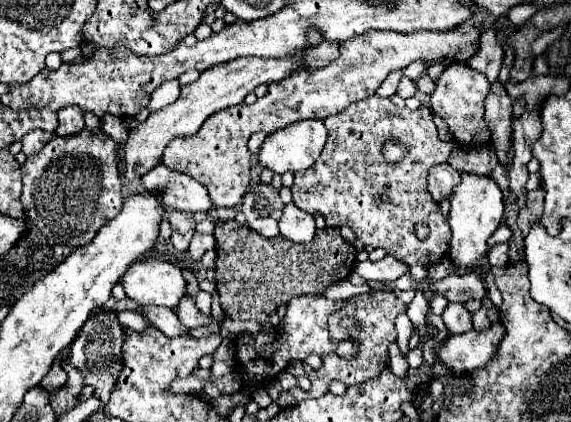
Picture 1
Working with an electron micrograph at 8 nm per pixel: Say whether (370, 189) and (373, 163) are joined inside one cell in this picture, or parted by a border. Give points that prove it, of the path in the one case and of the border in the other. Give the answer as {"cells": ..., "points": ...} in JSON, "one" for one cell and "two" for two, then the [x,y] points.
{"cells":"one","points":[[370,177]]}

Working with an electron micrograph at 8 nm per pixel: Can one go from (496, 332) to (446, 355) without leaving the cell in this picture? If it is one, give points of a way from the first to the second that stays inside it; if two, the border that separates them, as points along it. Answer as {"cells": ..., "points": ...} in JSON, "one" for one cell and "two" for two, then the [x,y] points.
{"cells":"one","points":[[473,354]]}

